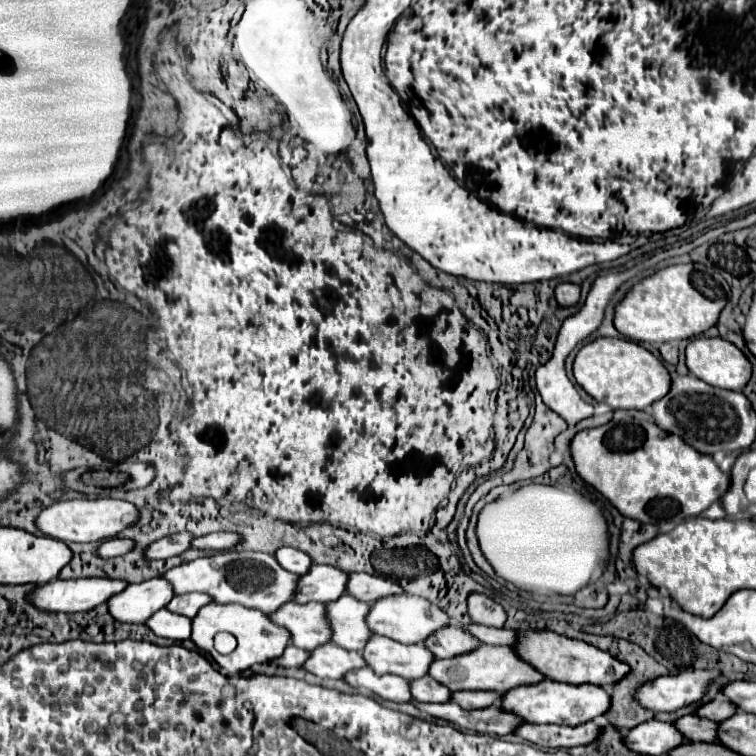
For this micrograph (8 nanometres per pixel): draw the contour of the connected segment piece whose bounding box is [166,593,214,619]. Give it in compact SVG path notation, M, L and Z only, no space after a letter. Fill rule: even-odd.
M190 593L190 595L176 595L166 607L168 607L170 611L174 611L174 613L180 613L180 615L184 615L184 617L194 619L196 613L198 613L204 605L208 605L208 603L212 603L212 601L214 601L214 599L210 599L210 595Z

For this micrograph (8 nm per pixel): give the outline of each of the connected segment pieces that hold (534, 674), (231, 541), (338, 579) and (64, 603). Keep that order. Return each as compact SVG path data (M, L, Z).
M482 645L472 653L454 657L454 659L438 659L430 665L428 671L430 677L440 681L442 685L450 687L452 691L498 691L506 693L514 687L542 683L546 677L538 673L538 669L530 663L526 663L516 647L496 647L496 645Z
M210 533L204 537L196 537L192 541L192 547L196 549L214 549L214 551L226 551L236 547L238 543L242 543L242 537L238 533Z
M312 565L310 573L302 575L298 581L298 593L294 597L296 603L332 603L346 595L346 579L350 575L342 569L330 565Z
M54 579L52 583L38 585L30 599L36 607L44 611L62 611L62 613L76 613L76 611L90 611L110 597L118 595L118 591L126 589L128 583L116 579Z

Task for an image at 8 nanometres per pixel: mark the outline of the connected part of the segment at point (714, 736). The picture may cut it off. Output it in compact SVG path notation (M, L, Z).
M686 715L686 717L676 721L676 727L690 741L718 743L718 723L714 723L710 719L702 719L702 717L696 717L696 715Z

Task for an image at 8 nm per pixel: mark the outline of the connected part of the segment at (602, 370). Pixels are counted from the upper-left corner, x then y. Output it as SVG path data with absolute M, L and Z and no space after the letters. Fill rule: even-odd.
M600 337L584 345L574 361L574 377L582 389L598 403L606 403L612 409L648 409L670 391L672 377L664 363L648 349L630 339Z

